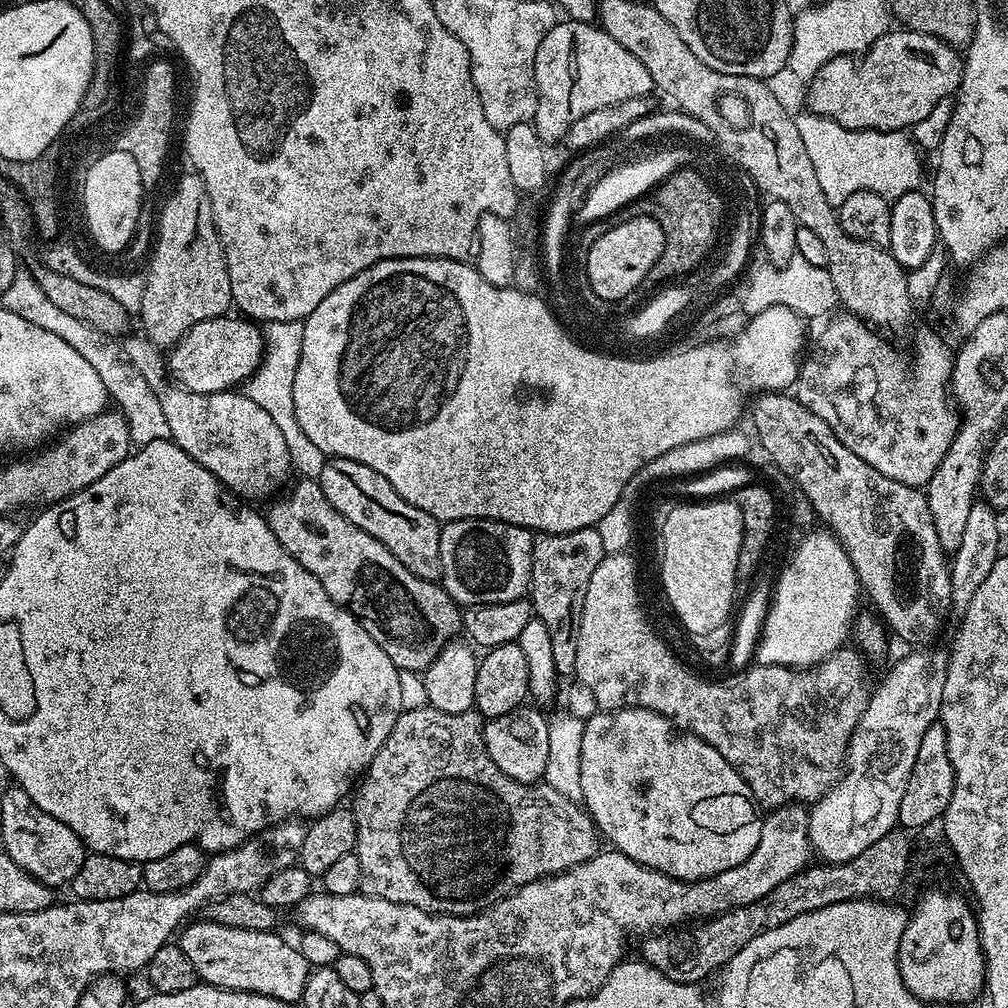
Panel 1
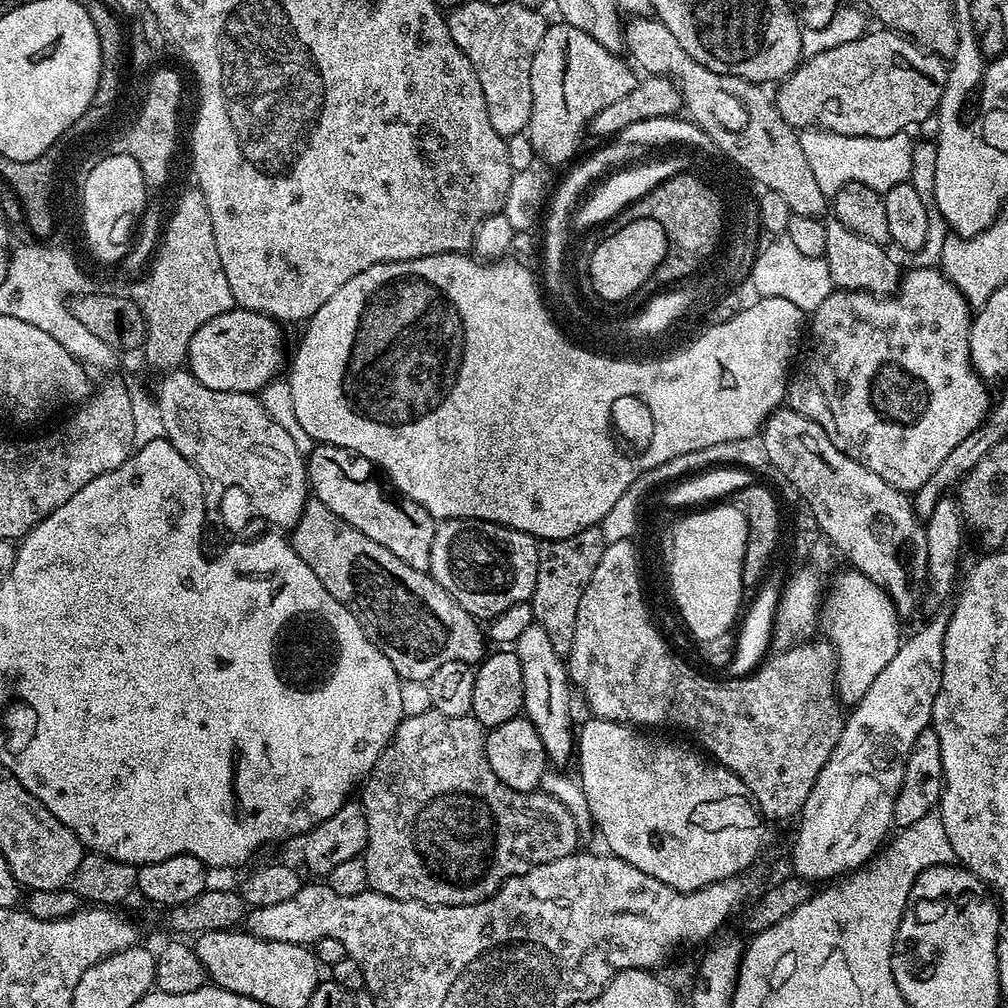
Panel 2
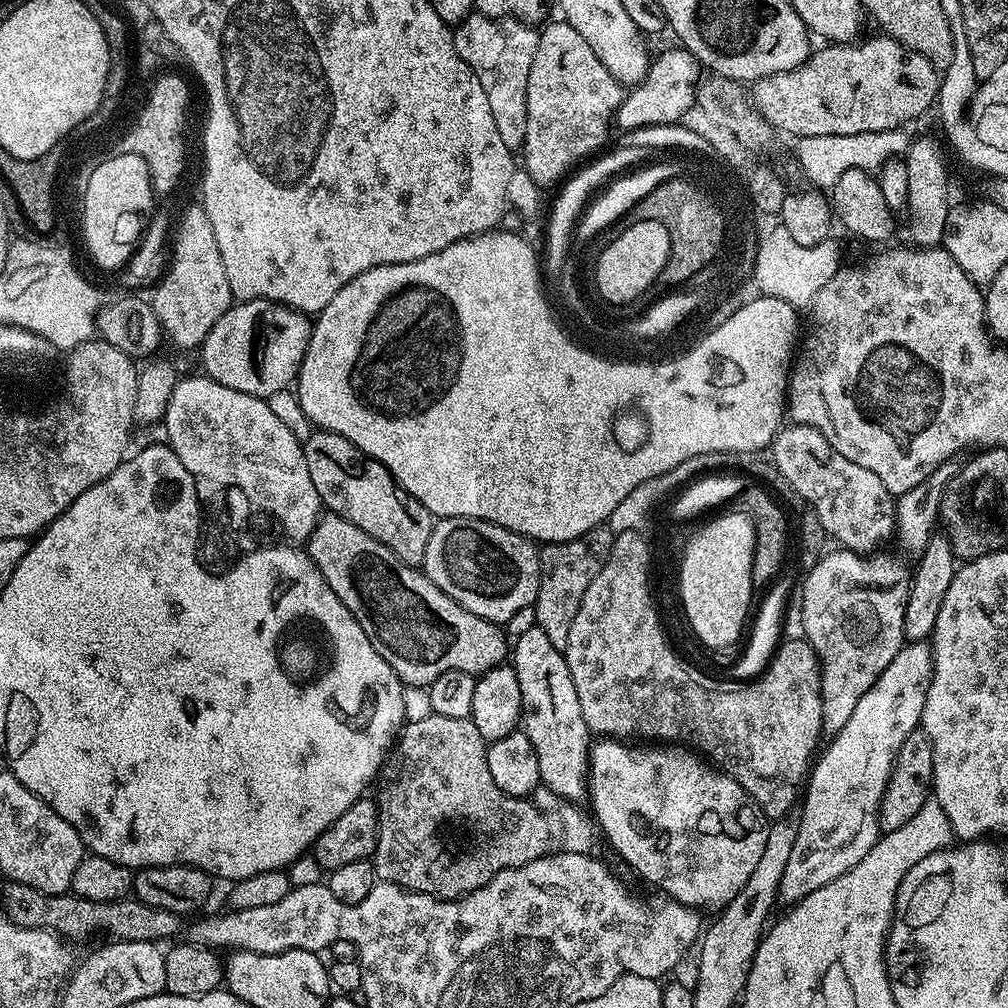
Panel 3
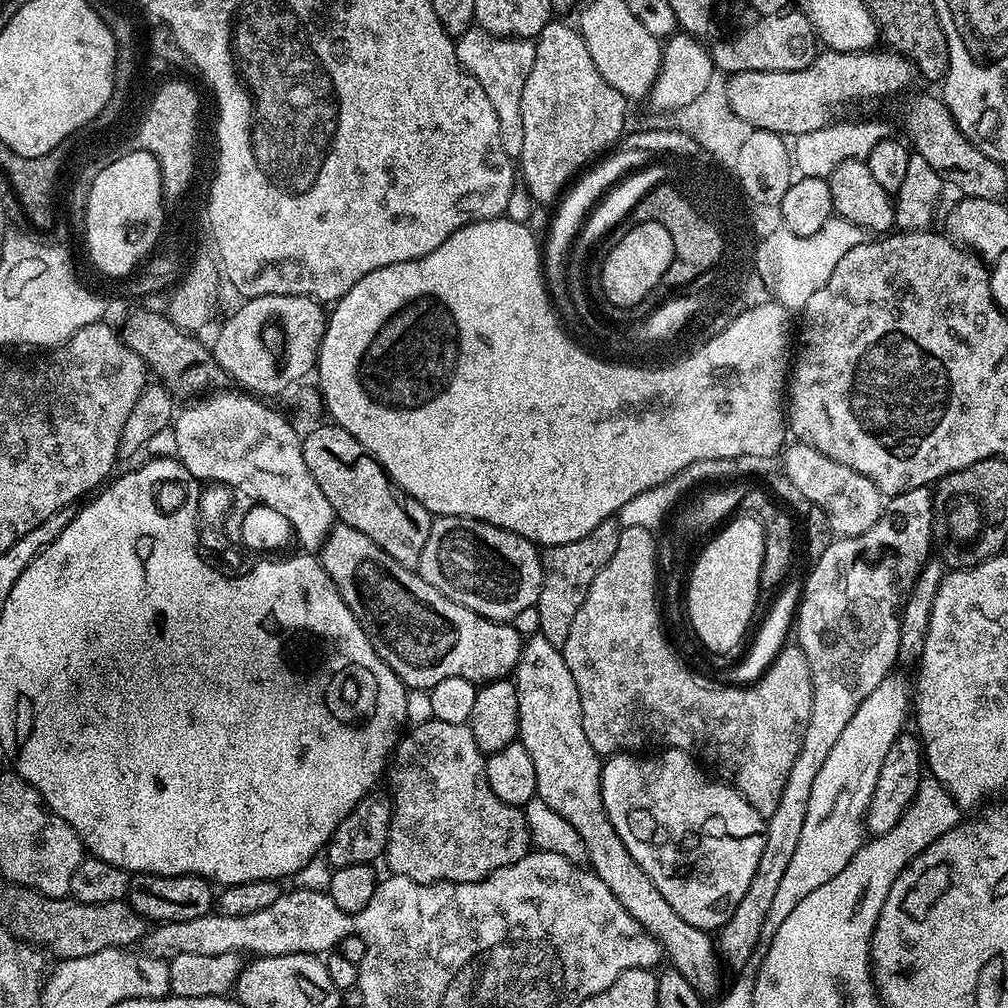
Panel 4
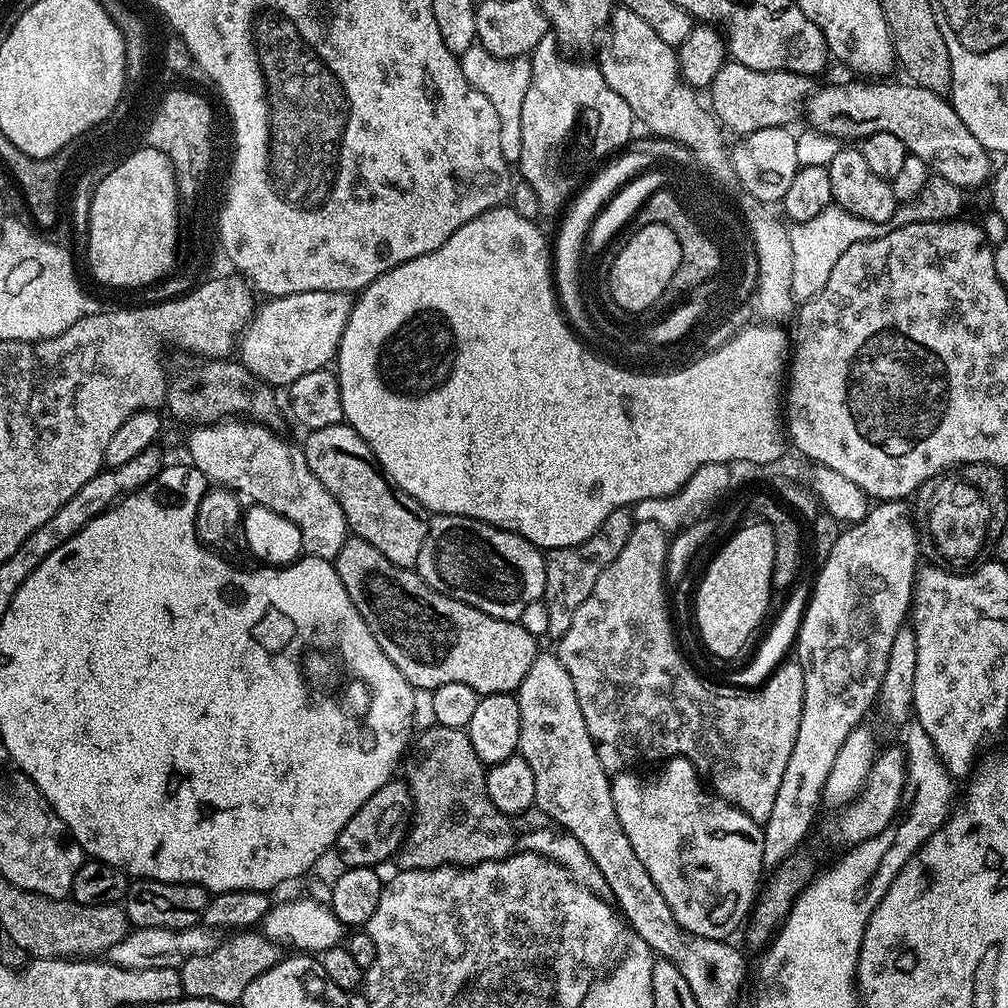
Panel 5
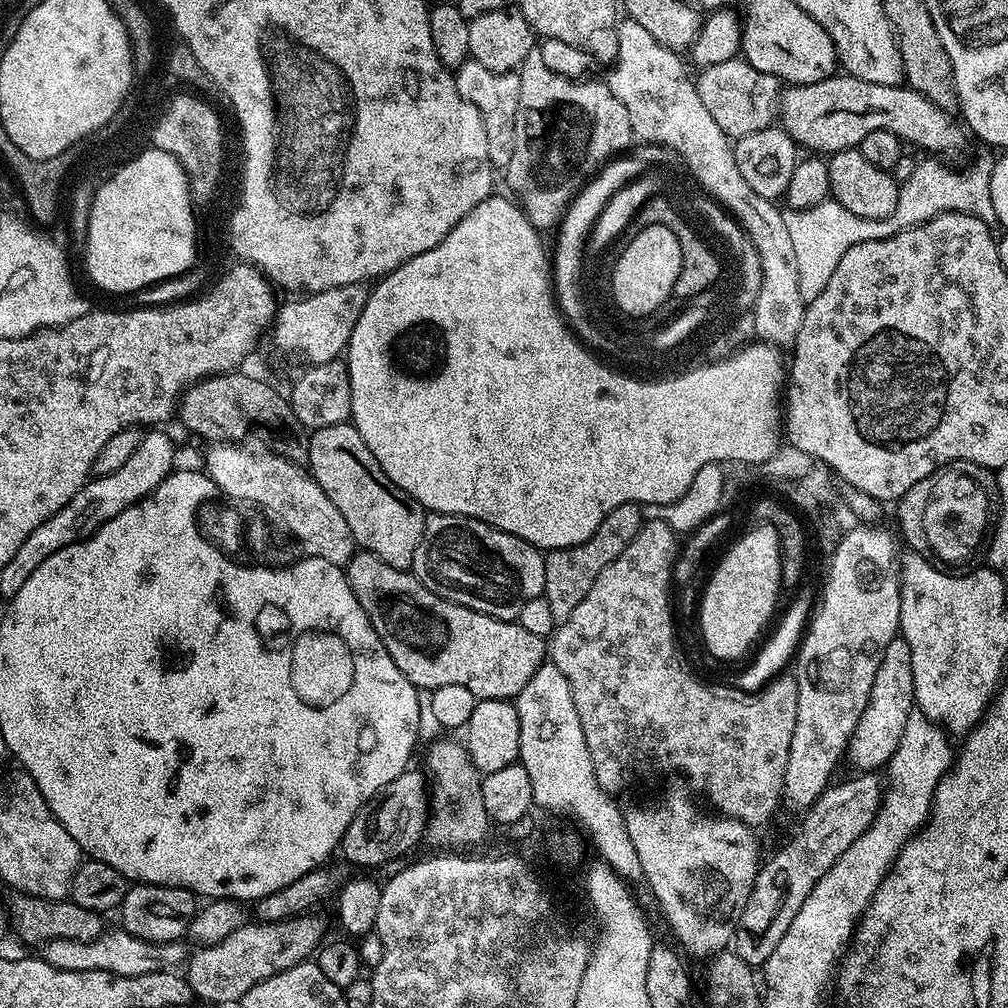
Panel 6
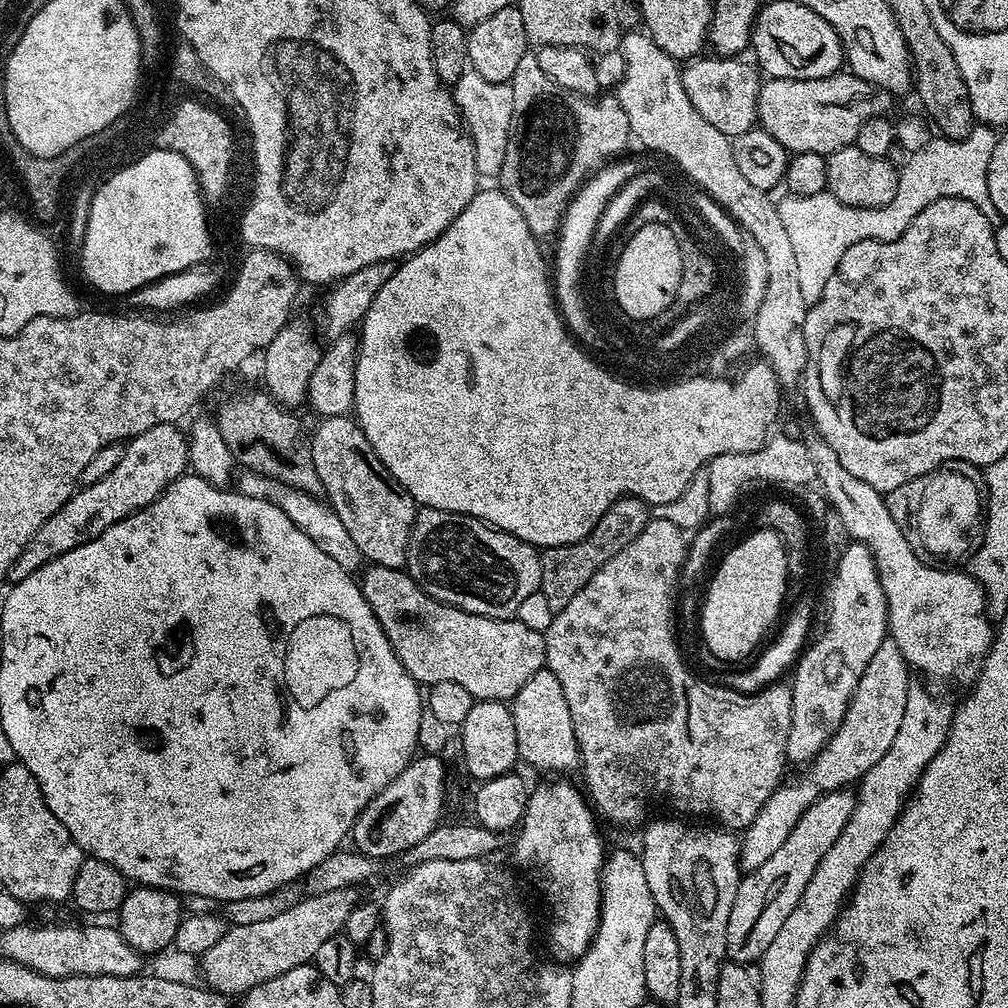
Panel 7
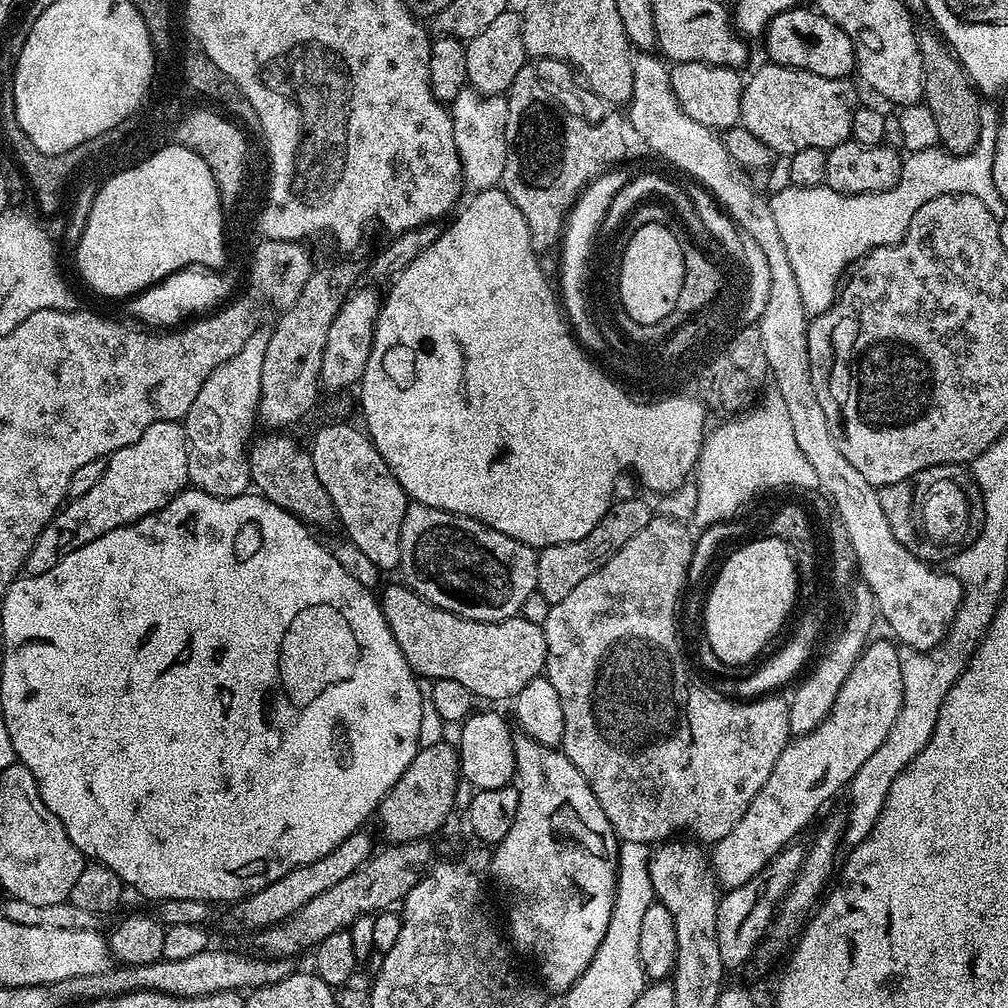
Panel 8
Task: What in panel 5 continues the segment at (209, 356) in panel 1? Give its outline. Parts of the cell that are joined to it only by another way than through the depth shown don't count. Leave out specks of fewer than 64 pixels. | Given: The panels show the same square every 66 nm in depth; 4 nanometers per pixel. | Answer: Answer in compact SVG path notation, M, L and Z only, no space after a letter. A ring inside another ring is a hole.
M310 290L302 294L273 296L255 309L238 337L239 363L269 386L293 384L302 374L310 374L333 363L336 347L352 313L353 297L347 292Z

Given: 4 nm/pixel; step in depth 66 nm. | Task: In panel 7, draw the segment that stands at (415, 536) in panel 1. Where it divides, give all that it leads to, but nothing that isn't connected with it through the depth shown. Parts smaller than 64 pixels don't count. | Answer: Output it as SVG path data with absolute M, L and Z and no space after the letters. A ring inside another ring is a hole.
M351 415L326 416L319 423L310 443L314 470L318 470L327 503L342 518L342 526L369 565L403 569L408 563L408 543L418 511L415 498L388 473Z

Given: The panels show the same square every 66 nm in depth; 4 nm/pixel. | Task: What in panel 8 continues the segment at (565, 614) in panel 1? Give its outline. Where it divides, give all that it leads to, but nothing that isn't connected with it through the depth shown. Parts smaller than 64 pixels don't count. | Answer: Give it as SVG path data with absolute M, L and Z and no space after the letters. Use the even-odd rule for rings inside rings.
M635 498L628 501L617 500L609 504L606 514L586 534L586 538L578 538L574 542L558 542L554 546L546 546L536 553L536 591L546 598L550 605L562 602L570 590L575 590L585 578L590 578L594 570L602 570L634 534L641 532L654 519L653 505L647 504L642 498Z

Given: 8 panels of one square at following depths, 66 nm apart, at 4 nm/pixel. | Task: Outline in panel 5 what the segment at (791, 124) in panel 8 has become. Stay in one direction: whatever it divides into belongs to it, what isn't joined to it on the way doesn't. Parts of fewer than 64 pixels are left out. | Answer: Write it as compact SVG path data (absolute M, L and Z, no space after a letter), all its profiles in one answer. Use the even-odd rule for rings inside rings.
M860 82L864 84L828 84L825 88L820 88L811 93L806 101L806 116L808 112L808 120L813 129L818 132L824 132L827 136L835 136L837 140L844 141L853 141L850 140L854 136L855 138L863 138L865 136L869 136L870 134L874 134L875 132L885 132L886 134L894 134L894 138L898 138L898 142L902 142L902 146L906 146L908 148L909 153L917 155L918 158L922 160L926 165L928 165L929 169L935 175L940 176L946 182L950 182L954 186L958 186L959 188L963 188L965 190L971 190L971 188L980 188L989 183L990 177L994 172L994 163L992 164L993 157L990 155L988 151L982 146L982 142L978 142L978 138L974 138L974 134L970 134L970 130L966 130L966 122L962 122L962 118L958 118L958 114L954 110L954 106L952 105L951 99L945 98L941 93L931 92L930 90L926 90L922 86L918 86L917 84L911 82L903 82L904 84L884 84L888 82Z

